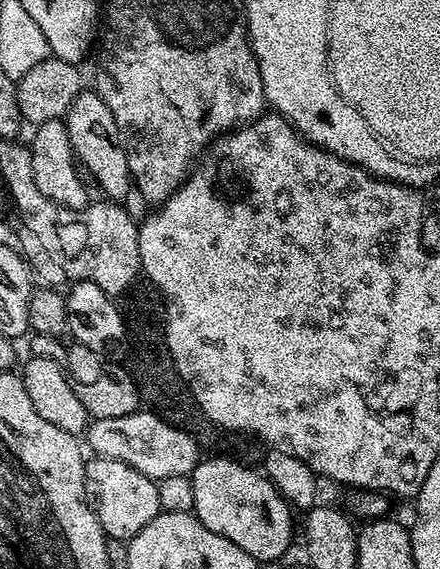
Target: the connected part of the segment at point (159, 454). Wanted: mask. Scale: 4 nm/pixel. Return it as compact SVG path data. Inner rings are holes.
M149 411L120 415L116 419L91 420L84 441L88 449L90 444L91 454L128 463L156 483L168 479L168 475L189 477L200 460L200 446L190 434Z

